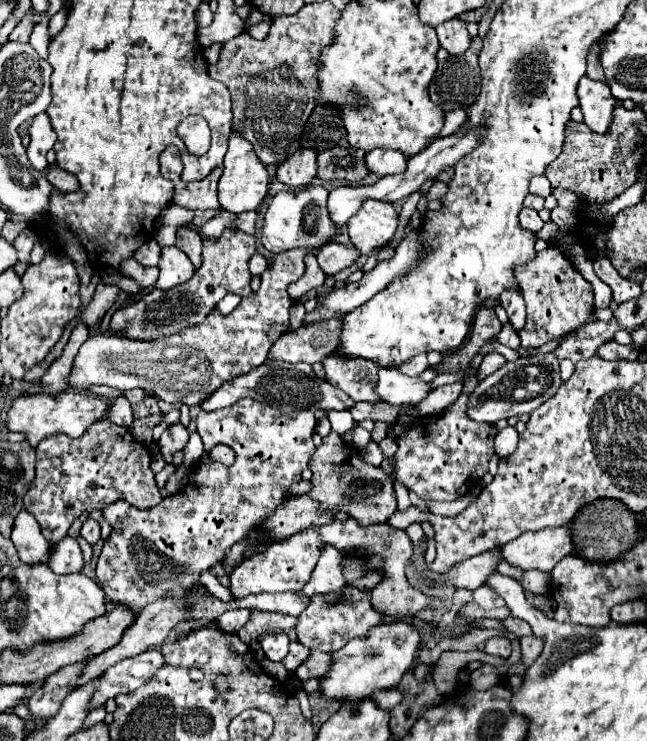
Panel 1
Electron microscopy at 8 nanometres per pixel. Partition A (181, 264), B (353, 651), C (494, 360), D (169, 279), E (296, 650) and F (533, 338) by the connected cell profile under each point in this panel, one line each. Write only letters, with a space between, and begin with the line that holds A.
A D
B
C
E
F

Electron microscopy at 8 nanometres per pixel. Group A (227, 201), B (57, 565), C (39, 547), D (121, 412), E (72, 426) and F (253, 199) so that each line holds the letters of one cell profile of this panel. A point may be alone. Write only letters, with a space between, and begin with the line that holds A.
A F
B
C
D
E

